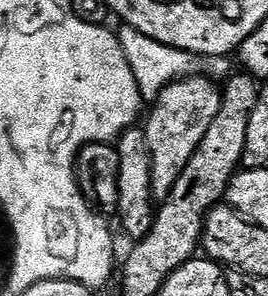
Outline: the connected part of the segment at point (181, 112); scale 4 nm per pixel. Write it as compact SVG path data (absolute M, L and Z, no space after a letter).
M205 78L199 79L198 82L193 81L182 80L168 86L152 103L153 111L149 114L149 123L144 123L143 126L147 144L151 148L153 197L157 200L165 199L171 192L171 188L175 188L179 176L183 176L183 168L187 168L187 164L191 164L191 156L195 156L195 148L199 148L203 136L207 136L207 128L211 128L211 120L215 120L215 116L219 116L222 87L218 83L216 86L215 83L208 82Z

